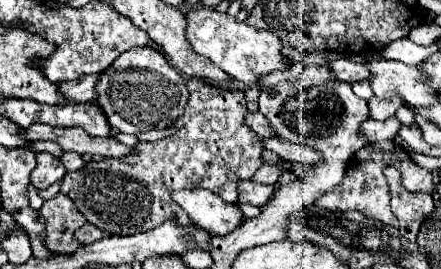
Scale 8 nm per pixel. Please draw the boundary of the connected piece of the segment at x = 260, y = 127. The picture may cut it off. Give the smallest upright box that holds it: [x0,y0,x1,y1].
[245,112,277,138]

